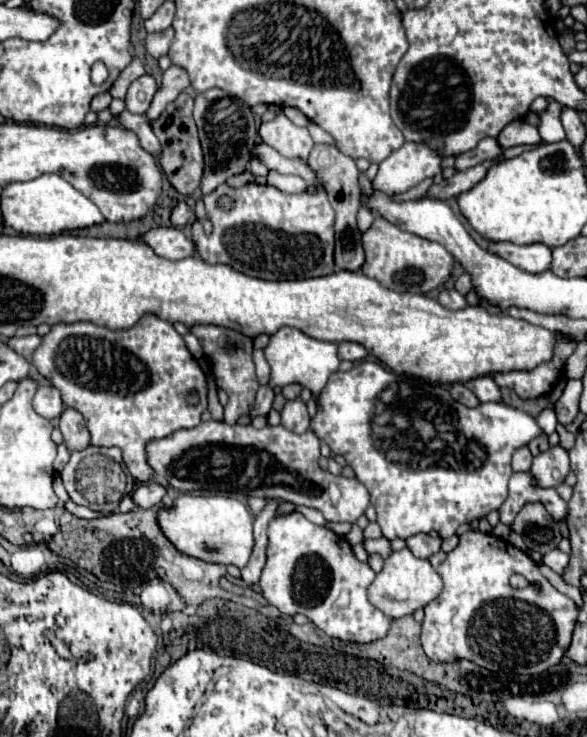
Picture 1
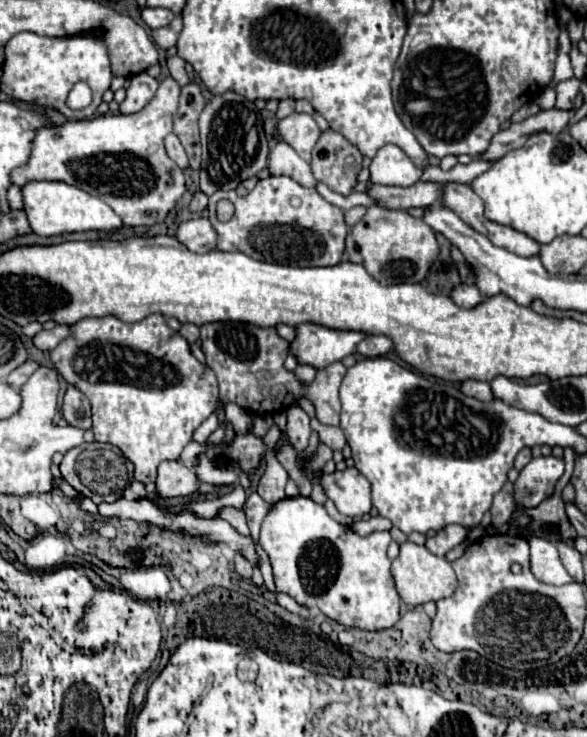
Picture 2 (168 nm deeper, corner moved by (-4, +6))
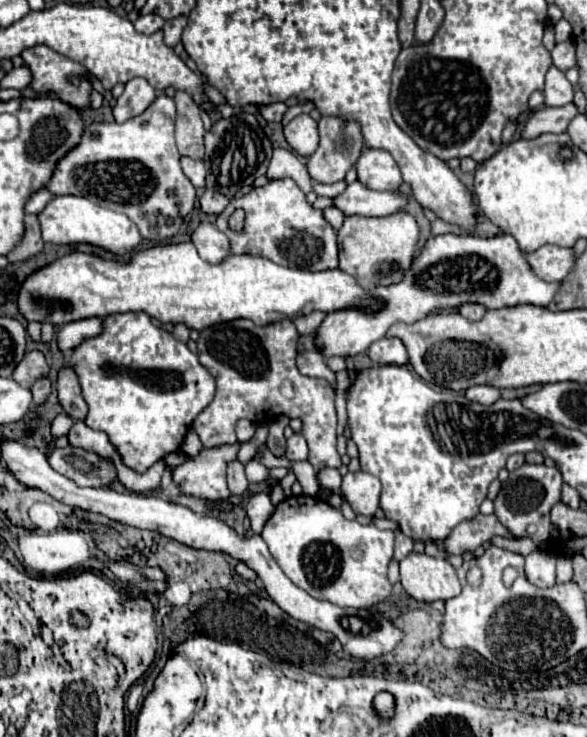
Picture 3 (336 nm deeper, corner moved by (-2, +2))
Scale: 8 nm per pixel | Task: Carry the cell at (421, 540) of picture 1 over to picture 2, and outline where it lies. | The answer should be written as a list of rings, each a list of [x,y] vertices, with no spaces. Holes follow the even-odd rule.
[[[450,524],[446,528],[442,528],[434,538],[426,540],[426,548],[436,554],[436,556],[444,556],[448,550],[456,548],[458,544],[462,544],[468,536],[470,528],[460,526],[460,524]]]

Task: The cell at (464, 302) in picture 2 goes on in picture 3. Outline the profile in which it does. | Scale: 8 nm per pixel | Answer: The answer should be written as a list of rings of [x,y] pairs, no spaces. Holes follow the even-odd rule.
[[[462,304],[462,306],[458,308],[458,312],[460,312],[464,318],[468,318],[468,320],[480,320],[480,318],[484,316],[486,308],[484,308],[484,306],[478,306],[478,304]]]

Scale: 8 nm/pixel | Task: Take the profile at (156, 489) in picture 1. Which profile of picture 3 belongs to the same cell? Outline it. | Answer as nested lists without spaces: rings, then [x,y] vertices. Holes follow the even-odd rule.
[[[240,442],[210,450],[204,448],[202,454],[174,468],[172,472],[174,484],[180,488],[182,494],[190,494],[196,498],[210,498],[210,500],[228,498],[230,492],[226,488],[226,464],[236,458],[238,448]]]

